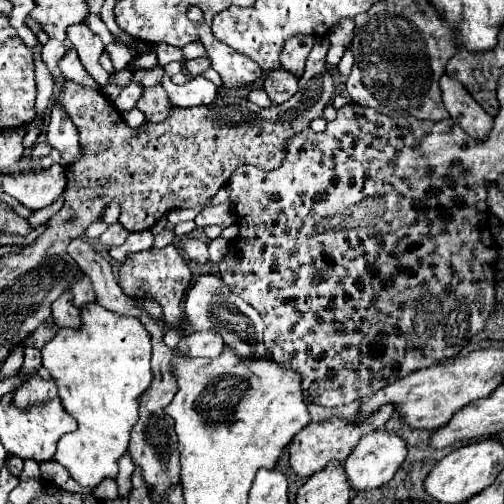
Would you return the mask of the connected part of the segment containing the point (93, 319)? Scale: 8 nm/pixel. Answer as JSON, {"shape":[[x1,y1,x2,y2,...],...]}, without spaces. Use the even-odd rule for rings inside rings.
{"shape":[[98,303,82,307,80,315,82,315,82,329,62,327,58,335,44,345,42,365,58,383,64,411,72,415,78,423,78,429,74,433,68,433,58,441,54,461,64,465,76,483,86,487,98,487,106,477,116,479,118,459,126,453,130,431,138,421,140,397,144,395,144,391,148,391,154,379,150,369,150,335,136,317,116,315]]}

